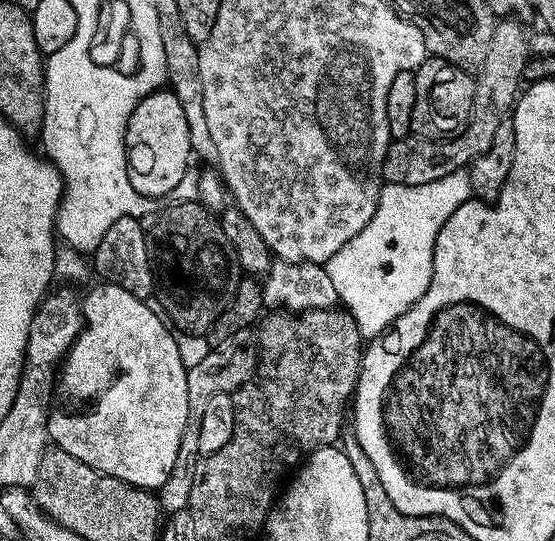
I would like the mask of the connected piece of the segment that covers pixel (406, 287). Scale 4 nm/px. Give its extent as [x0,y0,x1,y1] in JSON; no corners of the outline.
[326,170,474,339]

